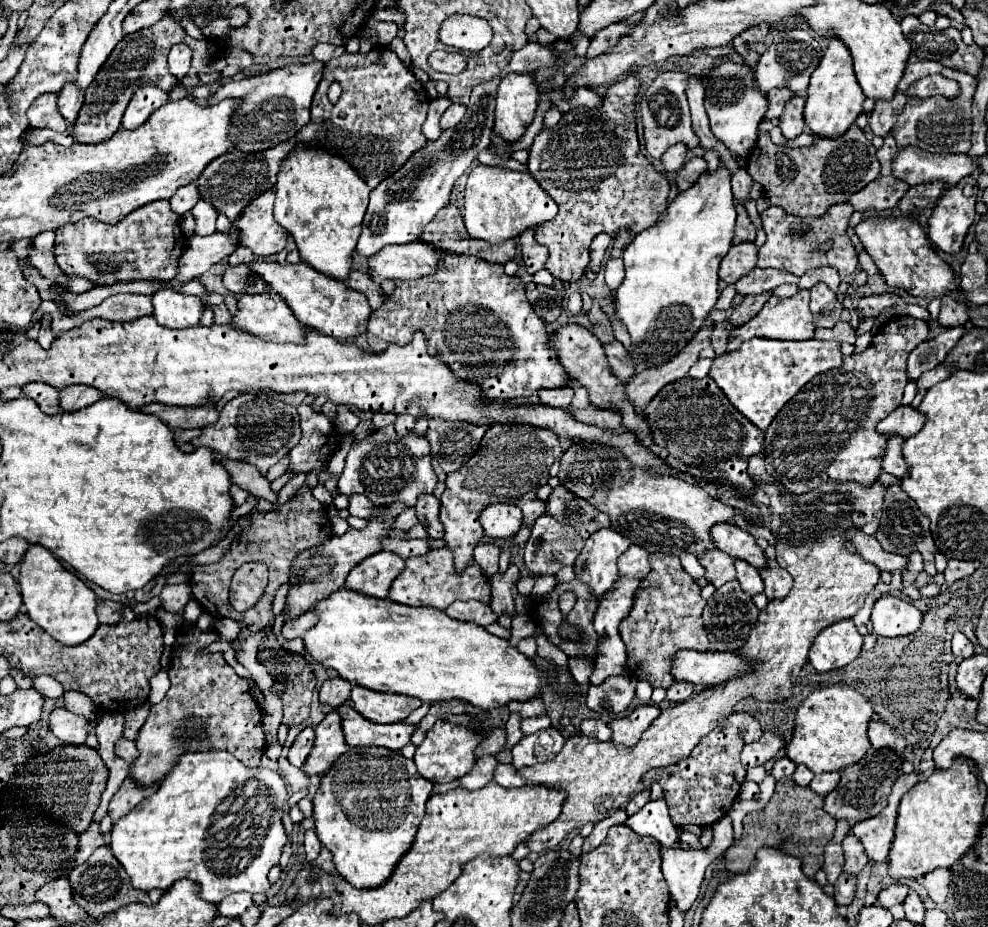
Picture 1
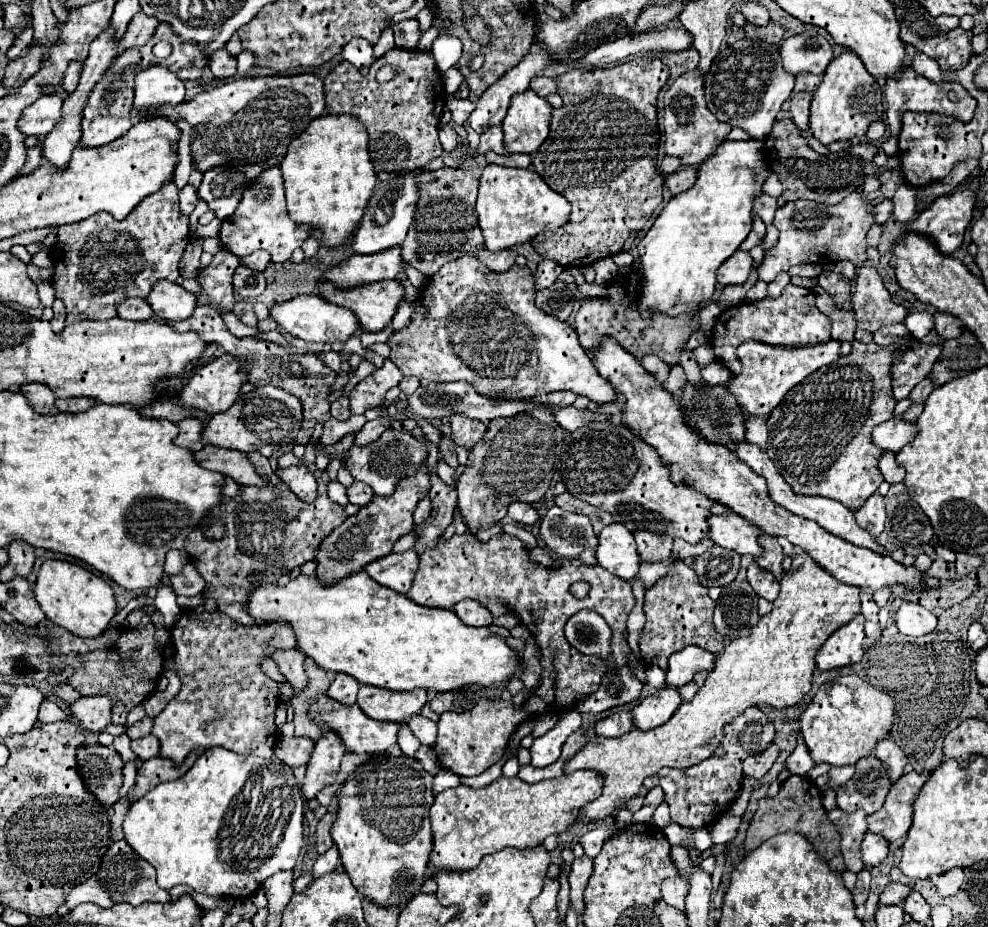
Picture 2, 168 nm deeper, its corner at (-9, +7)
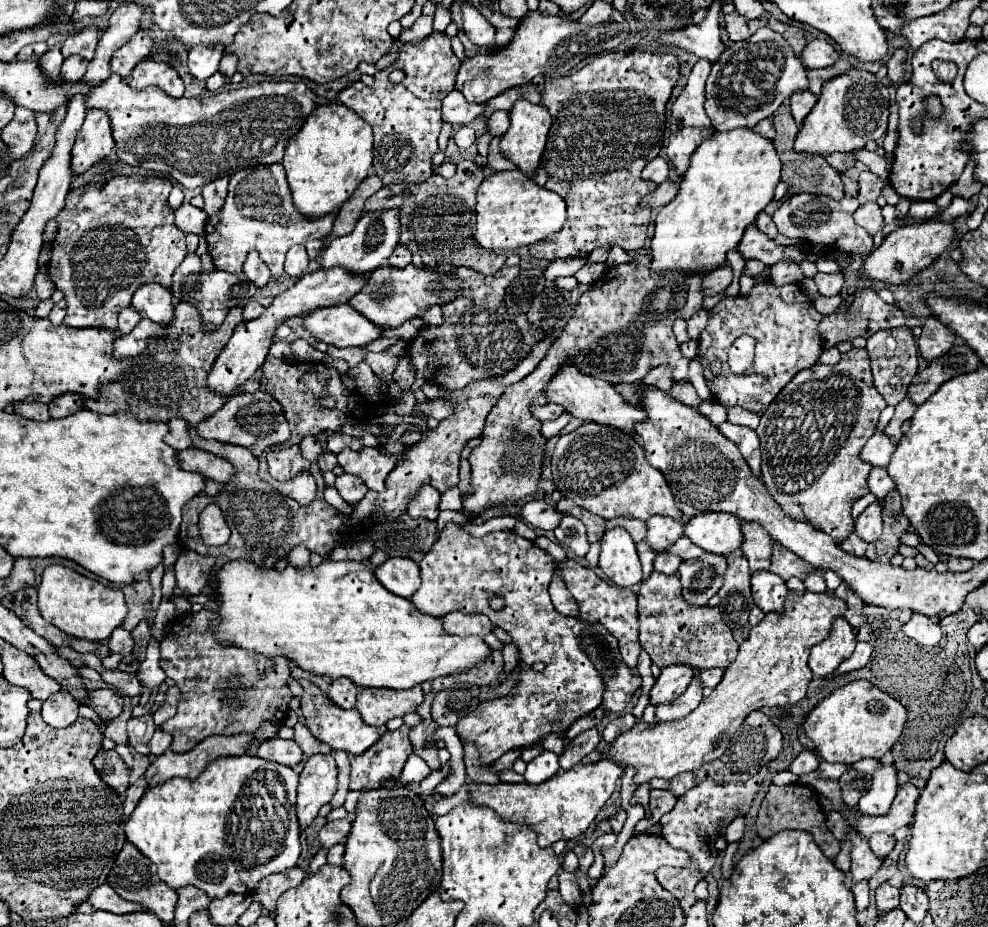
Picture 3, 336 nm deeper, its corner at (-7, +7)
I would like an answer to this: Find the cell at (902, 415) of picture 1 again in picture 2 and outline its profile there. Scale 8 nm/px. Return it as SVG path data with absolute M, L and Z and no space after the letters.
M889 419L887 423L881 423L873 429L873 445L877 445L883 451L897 453L915 437L915 423L907 423L903 419Z

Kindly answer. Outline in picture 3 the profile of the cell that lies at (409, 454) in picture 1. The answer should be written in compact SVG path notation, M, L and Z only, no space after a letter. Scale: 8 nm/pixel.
M363 447L359 451L343 449L337 455L337 459L339 459L339 465L345 469L345 473L353 473L361 477L369 489L381 491L385 489L385 477L395 469L397 461L401 461L403 455L405 451L387 455L379 447Z

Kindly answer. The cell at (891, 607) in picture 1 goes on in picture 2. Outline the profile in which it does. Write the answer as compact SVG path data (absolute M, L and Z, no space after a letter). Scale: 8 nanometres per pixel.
M903 603L895 615L895 623L903 635L923 637L937 629L937 617L917 603Z

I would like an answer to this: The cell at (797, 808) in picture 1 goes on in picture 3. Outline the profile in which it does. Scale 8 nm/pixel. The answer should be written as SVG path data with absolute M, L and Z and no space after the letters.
M797 783L787 785L787 787L771 785L763 803L761 803L761 807L759 807L755 829L757 829L757 835L761 839L769 839L783 829L801 829L801 831L807 831L807 833L813 835L815 843L821 847L821 851L829 859L835 859L837 853L839 853L839 841L833 837L833 833L827 833L825 813L819 805L819 795L813 793L813 789L807 787L807 785L797 785Z

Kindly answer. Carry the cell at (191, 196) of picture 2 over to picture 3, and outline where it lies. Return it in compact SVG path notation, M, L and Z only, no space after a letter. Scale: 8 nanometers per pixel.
M183 203L175 211L175 223L177 223L177 227L183 233L197 233L197 235L201 235L201 231L205 229L205 221L207 221L207 215L201 209L193 207L191 203Z

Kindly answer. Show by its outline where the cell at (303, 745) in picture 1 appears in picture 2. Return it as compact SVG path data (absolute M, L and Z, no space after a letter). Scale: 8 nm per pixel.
M281 737L281 739L277 739L273 753L285 765L299 767L309 761L313 745L315 743L309 737Z

